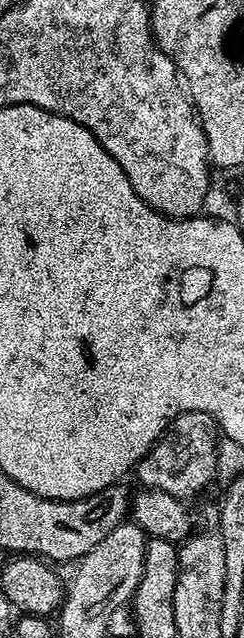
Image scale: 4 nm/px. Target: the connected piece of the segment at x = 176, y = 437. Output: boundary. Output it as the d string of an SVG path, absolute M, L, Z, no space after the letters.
M187 411L165 429L163 435L142 457L142 461L134 468L134 475L140 478L139 486L152 491L165 491L170 493L170 497L191 500L191 495L196 495L208 482L216 479L216 440L218 438L218 428L214 417L205 411Z

